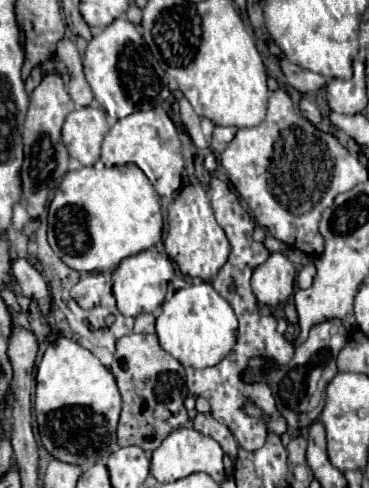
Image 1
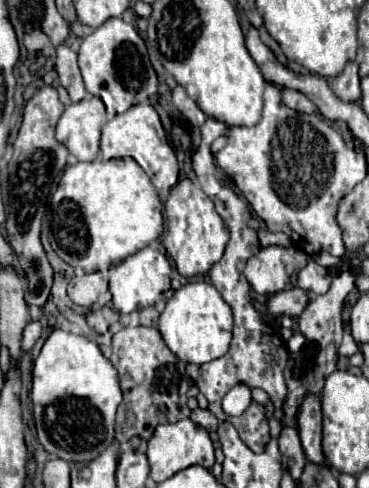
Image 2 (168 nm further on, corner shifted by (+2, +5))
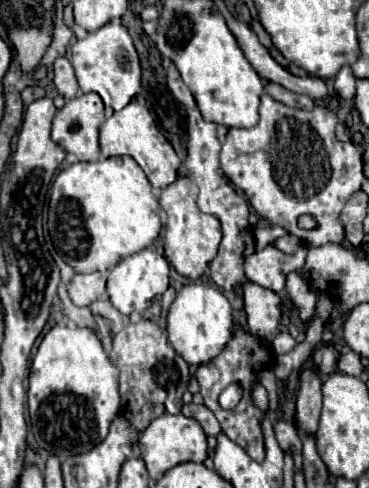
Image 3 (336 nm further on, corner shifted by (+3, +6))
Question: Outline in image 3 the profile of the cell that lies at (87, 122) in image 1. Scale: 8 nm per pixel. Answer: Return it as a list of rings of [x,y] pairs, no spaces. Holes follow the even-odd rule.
[[[94,92],[76,96],[64,104],[54,116],[52,124],[52,140],[62,146],[66,152],[72,152],[78,156],[80,162],[92,162],[98,160],[100,148],[98,148],[98,128],[104,122],[104,104],[102,98]]]

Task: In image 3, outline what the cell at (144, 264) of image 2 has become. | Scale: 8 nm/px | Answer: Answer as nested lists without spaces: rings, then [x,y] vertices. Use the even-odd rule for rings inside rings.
[[[152,248],[122,258],[108,276],[108,296],[112,306],[122,314],[130,314],[134,310],[142,314],[156,296],[162,296],[166,292],[168,272],[170,272],[170,264],[166,262],[166,258]]]

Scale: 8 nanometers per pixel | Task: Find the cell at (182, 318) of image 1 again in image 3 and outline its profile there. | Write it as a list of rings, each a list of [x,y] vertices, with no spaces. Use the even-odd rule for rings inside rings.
[[[208,283],[186,284],[178,292],[168,312],[168,340],[172,342],[174,350],[194,366],[210,362],[224,350],[226,342],[232,338],[232,326],[232,306],[224,290]]]

